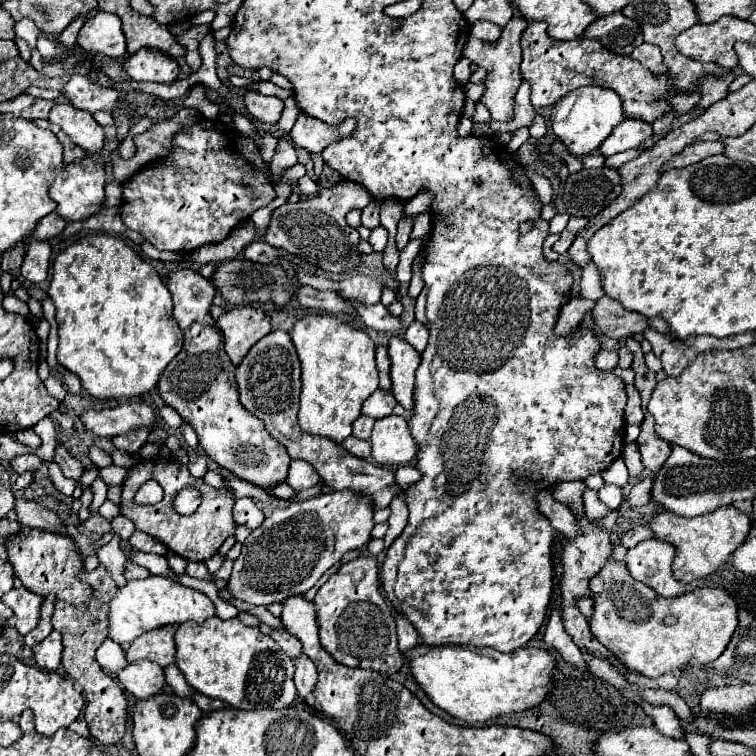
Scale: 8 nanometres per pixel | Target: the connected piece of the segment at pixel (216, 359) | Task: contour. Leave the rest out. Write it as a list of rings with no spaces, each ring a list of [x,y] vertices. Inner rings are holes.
[[[178,270],[166,284],[174,302],[174,318],[184,334],[184,346],[158,380],[162,400],[196,430],[200,446],[214,462],[258,488],[274,488],[286,480],[290,456],[286,448],[266,432],[260,418],[250,414],[238,400],[234,366],[208,314],[216,288],[194,270]]]

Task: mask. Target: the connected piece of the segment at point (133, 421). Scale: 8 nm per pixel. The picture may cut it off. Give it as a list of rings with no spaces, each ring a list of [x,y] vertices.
[[[130,400],[130,402],[122,402],[116,408],[106,408],[106,410],[86,410],[80,420],[84,422],[84,426],[98,434],[98,436],[118,436],[124,434],[132,428],[138,426],[152,426],[154,422],[154,412],[150,406],[146,406],[142,400]]]

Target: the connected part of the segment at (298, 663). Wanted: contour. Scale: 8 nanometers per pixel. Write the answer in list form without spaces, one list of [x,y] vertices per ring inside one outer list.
[[[300,654],[292,662],[294,662],[294,668],[296,668],[294,670],[294,684],[296,684],[296,690],[298,690],[298,696],[306,698],[314,690],[314,684],[316,684],[316,678],[318,678],[316,666],[306,654]]]

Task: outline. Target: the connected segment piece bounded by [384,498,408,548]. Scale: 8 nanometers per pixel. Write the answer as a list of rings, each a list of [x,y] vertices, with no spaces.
[[[394,498],[392,504],[390,504],[390,508],[392,508],[392,516],[388,520],[390,528],[388,528],[388,534],[384,536],[386,548],[398,538],[398,534],[404,530],[406,520],[408,520],[408,506],[406,506],[406,502],[402,498]]]

